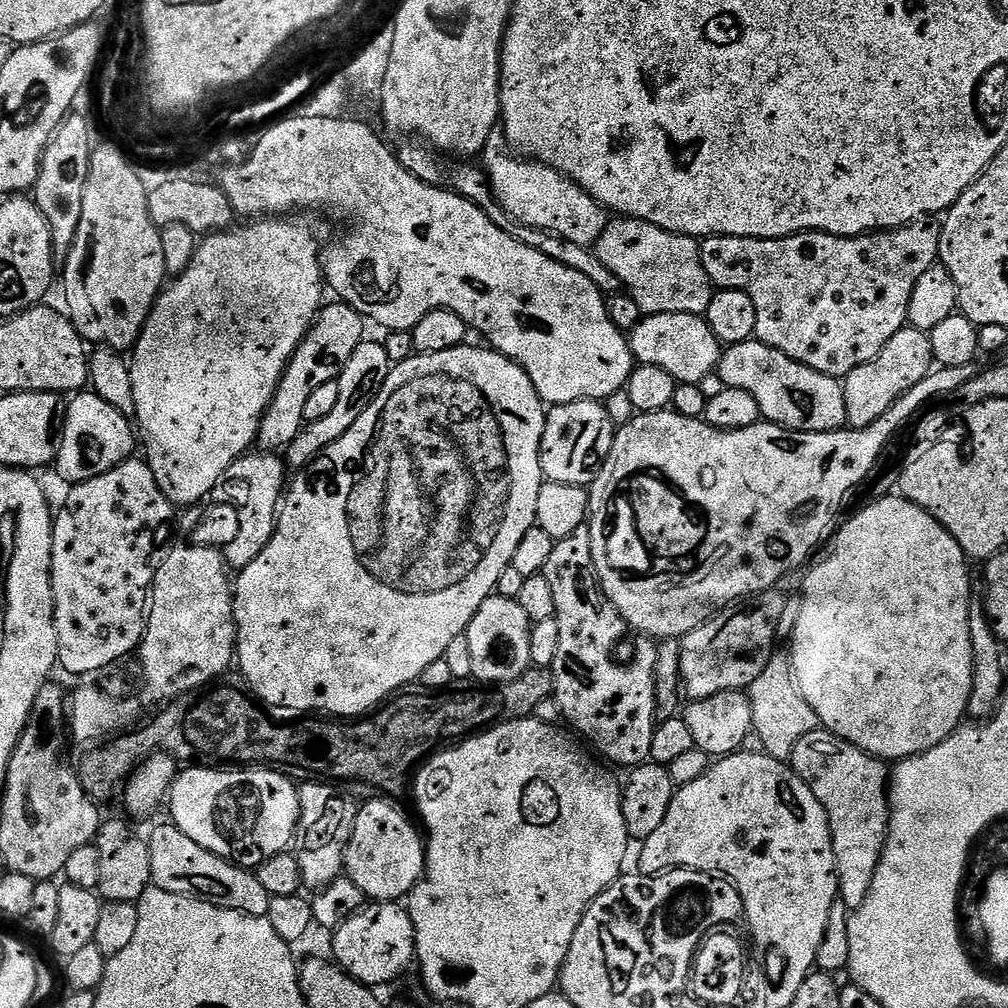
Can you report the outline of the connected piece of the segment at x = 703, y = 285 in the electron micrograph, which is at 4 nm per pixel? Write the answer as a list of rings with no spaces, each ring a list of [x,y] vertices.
[[[616,218],[613,219],[606,226],[606,230],[602,230],[602,234],[596,239],[594,245],[594,251],[597,258],[602,262],[602,266],[607,266],[611,272],[620,280],[620,287],[623,291],[627,292],[628,295],[634,298],[634,302],[638,302],[641,313],[644,316],[657,316],[658,314],[694,314],[695,316],[704,316],[708,311],[710,302],[714,295],[714,285],[709,280],[706,270],[702,266],[702,258],[700,257],[700,246],[699,243],[691,236],[679,236],[673,232],[667,232],[662,230],[658,226],[654,226],[650,222],[645,220],[629,220],[627,218]]]

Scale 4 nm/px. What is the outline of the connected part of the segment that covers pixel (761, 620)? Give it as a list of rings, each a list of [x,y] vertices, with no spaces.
[[[779,590],[760,592],[756,596],[737,600],[683,636],[680,640],[680,683],[683,695],[689,701],[694,701],[723,692],[748,690],[772,658],[778,644],[778,622],[781,613],[789,606],[789,597]]]

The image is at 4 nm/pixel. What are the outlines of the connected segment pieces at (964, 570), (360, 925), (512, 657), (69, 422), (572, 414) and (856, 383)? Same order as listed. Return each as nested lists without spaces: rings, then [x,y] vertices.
[[[899,494],[873,500],[859,511],[857,516],[852,516],[844,525],[839,525],[840,533],[832,544],[832,553],[821,564],[813,563],[807,569],[808,577],[803,577],[802,595],[799,597],[801,600],[798,600],[801,613],[790,639],[790,659],[793,677],[803,698],[806,698],[819,723],[827,731],[879,760],[899,762],[911,756],[921,756],[926,750],[938,746],[938,742],[950,738],[950,734],[965,723],[968,716],[968,703],[972,693],[972,647],[968,608],[974,599],[972,576],[968,573],[970,560],[965,556],[962,546],[954,542],[952,535],[929,512]]]
[[[372,902],[342,922],[331,933],[331,959],[359,984],[379,989],[379,984],[392,984],[416,960],[414,922],[407,907],[400,902]]]
[[[493,594],[489,600],[482,602],[466,633],[470,642],[470,659],[474,666],[472,679],[495,686],[509,684],[522,674],[526,674],[532,667],[530,658],[532,626],[533,623],[526,618],[526,610],[522,610],[519,600]]]
[[[81,390],[67,401],[62,412],[62,427],[58,432],[54,469],[65,480],[65,485],[81,484],[106,470],[114,470],[137,451],[138,436],[129,417],[114,410],[106,398],[91,390]]]
[[[575,400],[569,404],[557,404],[547,413],[544,421],[544,433],[540,443],[540,465],[544,471],[544,479],[550,484],[566,486],[588,486],[600,473],[606,454],[610,454],[610,446],[614,435],[614,425],[608,416],[608,409],[598,400]]]
[[[905,326],[901,332],[894,334],[894,338],[890,338],[890,342],[886,342],[886,346],[882,346],[873,360],[843,377],[847,427],[865,428],[882,418],[882,414],[886,414],[886,410],[890,410],[894,402],[906,394],[906,390],[914,390],[914,386],[918,386],[918,382],[922,382],[933,368],[929,333]]]

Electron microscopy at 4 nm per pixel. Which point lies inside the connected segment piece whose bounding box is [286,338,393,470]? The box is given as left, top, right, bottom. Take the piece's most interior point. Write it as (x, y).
(369, 366)

